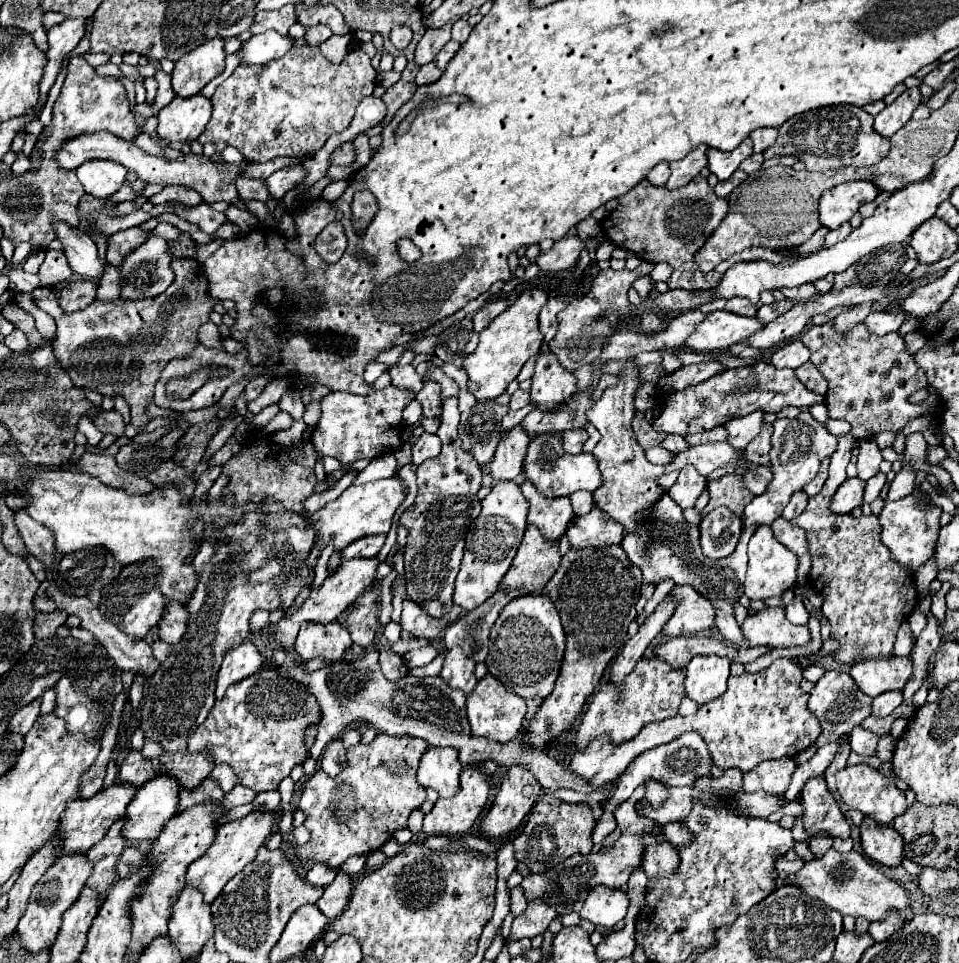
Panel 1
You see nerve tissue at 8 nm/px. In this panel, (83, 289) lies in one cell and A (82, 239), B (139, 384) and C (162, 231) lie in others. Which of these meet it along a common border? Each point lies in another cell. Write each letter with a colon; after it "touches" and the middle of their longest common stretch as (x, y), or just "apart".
A: touches (86, 279)
B: touches (74, 310)
C: apart

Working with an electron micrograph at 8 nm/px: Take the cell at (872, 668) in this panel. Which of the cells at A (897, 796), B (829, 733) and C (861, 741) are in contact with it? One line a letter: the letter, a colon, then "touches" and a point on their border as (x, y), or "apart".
A: apart
B: touches (858, 686)
C: apart

